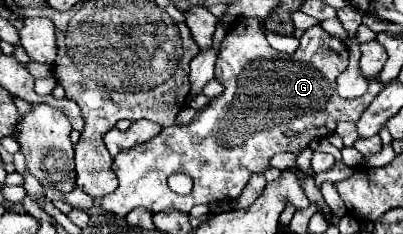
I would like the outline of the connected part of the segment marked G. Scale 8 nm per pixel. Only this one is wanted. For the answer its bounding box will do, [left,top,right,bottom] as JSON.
[101,18,385,216]

